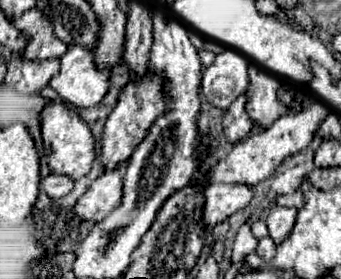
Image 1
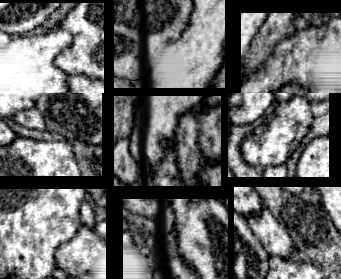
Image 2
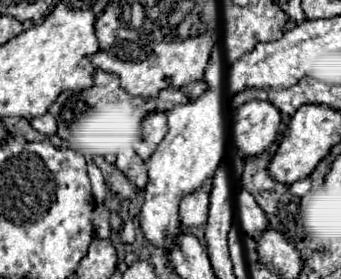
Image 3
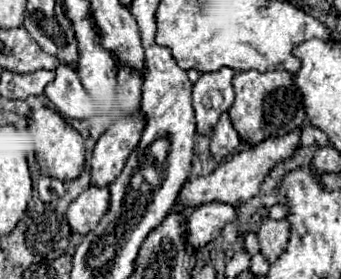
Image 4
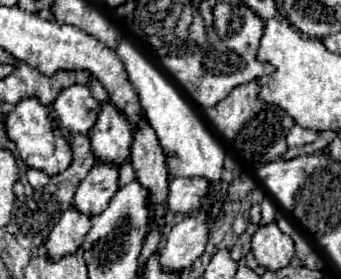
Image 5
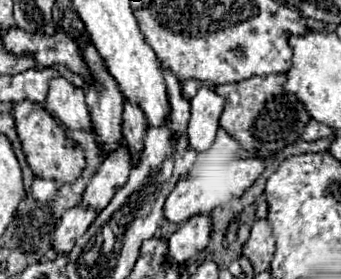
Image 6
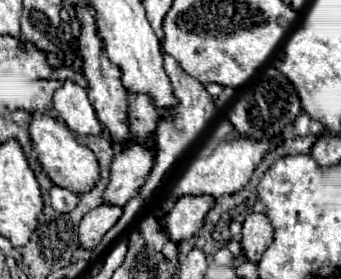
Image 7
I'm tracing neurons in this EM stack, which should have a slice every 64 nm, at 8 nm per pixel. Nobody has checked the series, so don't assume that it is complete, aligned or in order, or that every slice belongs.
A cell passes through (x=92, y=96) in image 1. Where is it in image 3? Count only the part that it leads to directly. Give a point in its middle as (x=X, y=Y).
(x=254, y=125)

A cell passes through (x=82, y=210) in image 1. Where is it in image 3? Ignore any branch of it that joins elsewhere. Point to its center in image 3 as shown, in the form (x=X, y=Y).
(x=281, y=258)

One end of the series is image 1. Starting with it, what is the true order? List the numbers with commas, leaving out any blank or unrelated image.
1, 4, 7, 6, 2, 5, 3

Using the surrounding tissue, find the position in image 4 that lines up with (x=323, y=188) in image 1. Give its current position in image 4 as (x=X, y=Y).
(x=321, y=195)

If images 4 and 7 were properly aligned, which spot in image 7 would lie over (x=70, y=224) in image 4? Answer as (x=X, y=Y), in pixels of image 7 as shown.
(x=86, y=233)

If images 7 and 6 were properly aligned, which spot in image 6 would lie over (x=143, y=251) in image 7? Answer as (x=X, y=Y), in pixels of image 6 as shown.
(x=151, y=265)

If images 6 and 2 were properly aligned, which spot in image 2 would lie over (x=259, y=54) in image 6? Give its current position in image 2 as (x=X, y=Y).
(x=87, y=57)

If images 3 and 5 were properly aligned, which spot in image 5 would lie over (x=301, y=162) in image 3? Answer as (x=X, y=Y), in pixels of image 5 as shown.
(x=31, y=154)

